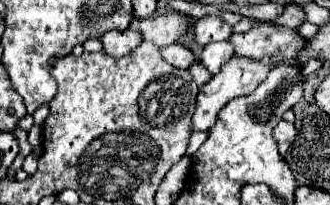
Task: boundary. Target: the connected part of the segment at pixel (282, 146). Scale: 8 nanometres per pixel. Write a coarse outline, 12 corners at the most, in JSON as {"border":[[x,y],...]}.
{"border":[[280,120],[274,128],[280,154],[290,148],[296,136],[294,124]]}

